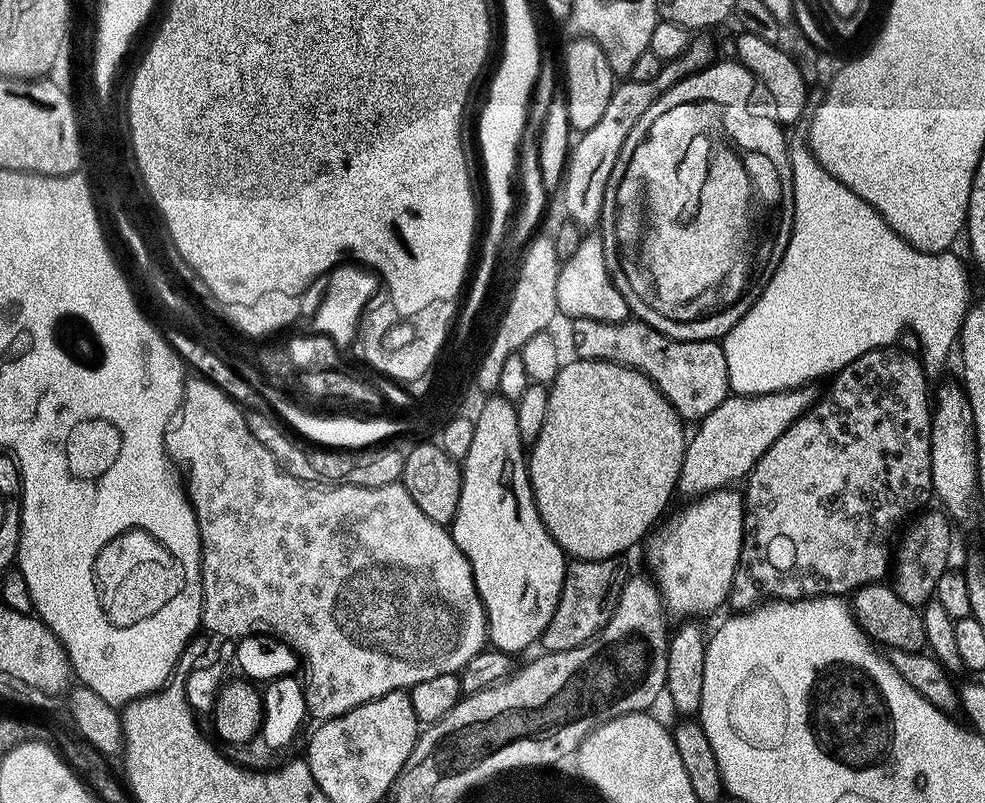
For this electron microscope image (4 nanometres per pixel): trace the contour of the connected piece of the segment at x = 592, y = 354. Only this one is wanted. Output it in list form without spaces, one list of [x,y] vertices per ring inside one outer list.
[[[582,318],[581,320],[572,320],[570,326],[572,326],[572,344],[576,347],[575,355],[579,357],[579,359],[609,360],[615,364],[621,364],[627,368],[638,370],[643,376],[650,378],[650,382],[654,382],[658,386],[660,393],[668,399],[670,406],[674,406],[674,410],[679,414],[680,419],[685,422],[699,422],[703,420],[706,414],[710,414],[710,410],[717,408],[730,394],[730,389],[728,387],[728,367],[726,366],[726,354],[724,353],[723,343],[714,340],[675,340],[666,334],[662,334],[658,330],[654,330],[651,323],[645,322],[645,324],[643,324],[642,321],[635,320],[635,318],[623,320],[621,324],[618,322],[598,322],[590,318]]]

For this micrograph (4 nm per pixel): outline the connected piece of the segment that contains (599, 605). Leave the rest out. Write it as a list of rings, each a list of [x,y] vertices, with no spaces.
[[[619,559],[611,560],[572,560],[564,569],[564,589],[554,618],[546,626],[542,637],[543,647],[550,652],[561,652],[580,648],[608,625],[620,600],[624,580],[620,576]]]

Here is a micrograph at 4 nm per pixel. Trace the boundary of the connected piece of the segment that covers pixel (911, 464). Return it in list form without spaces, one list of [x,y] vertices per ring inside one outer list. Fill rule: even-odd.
[[[889,346],[887,348],[875,348],[866,354],[862,354],[858,358],[854,358],[854,362],[850,362],[831,377],[830,383],[832,383],[832,385],[829,386],[828,393],[824,396],[824,401],[822,401],[821,404],[820,401],[813,403],[812,407],[805,412],[804,416],[795,420],[790,426],[790,430],[786,430],[786,434],[782,434],[782,438],[778,438],[778,442],[774,442],[774,446],[770,446],[770,450],[766,450],[766,454],[762,454],[762,458],[752,467],[752,471],[748,473],[746,483],[743,485],[745,488],[742,488],[744,498],[744,545],[740,551],[740,561],[734,574],[732,593],[728,595],[727,599],[729,605],[733,604],[733,606],[736,607],[733,609],[735,609],[737,613],[749,611],[765,602],[771,602],[773,600],[812,600],[816,596],[843,597],[845,594],[854,593],[856,589],[864,587],[867,584],[883,581],[885,579],[884,575],[886,575],[886,577],[889,575],[890,569],[894,564],[894,545],[897,543],[902,529],[928,504],[926,503],[927,500],[929,499],[931,501],[934,496],[932,490],[932,467],[930,466],[930,434],[932,433],[932,409],[934,404],[930,399],[930,388],[928,392],[928,376],[924,373],[925,365],[922,363],[921,357],[919,355],[916,356],[911,356],[910,353],[903,352],[900,346]]]

